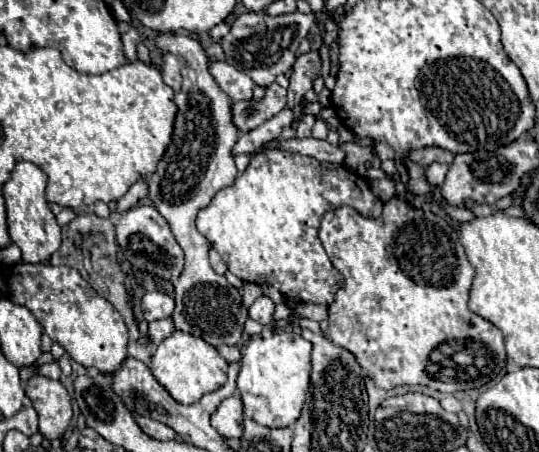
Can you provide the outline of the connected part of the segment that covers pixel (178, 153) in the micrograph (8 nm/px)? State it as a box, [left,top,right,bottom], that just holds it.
[149,34,247,348]

